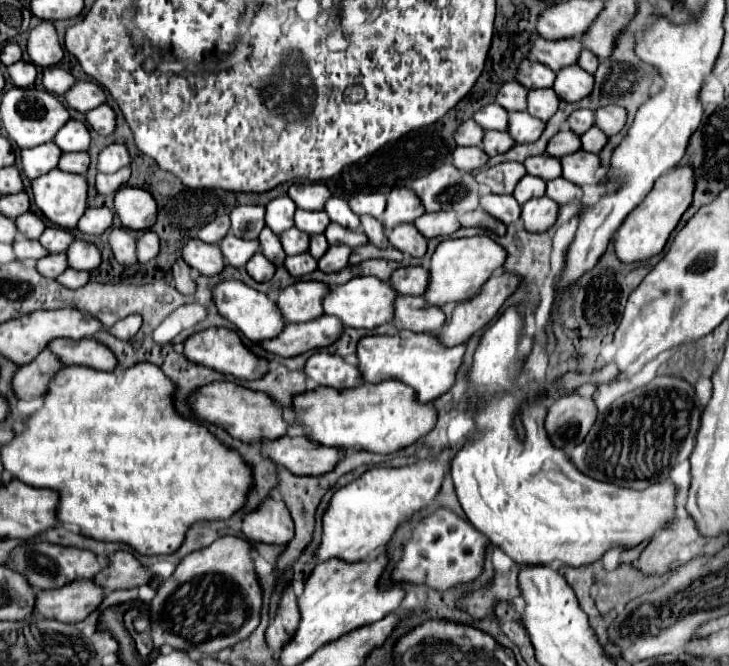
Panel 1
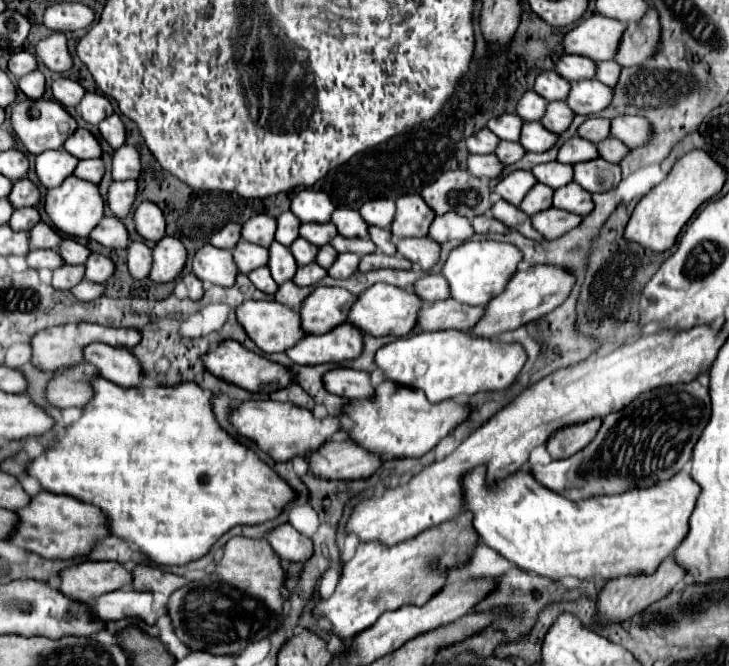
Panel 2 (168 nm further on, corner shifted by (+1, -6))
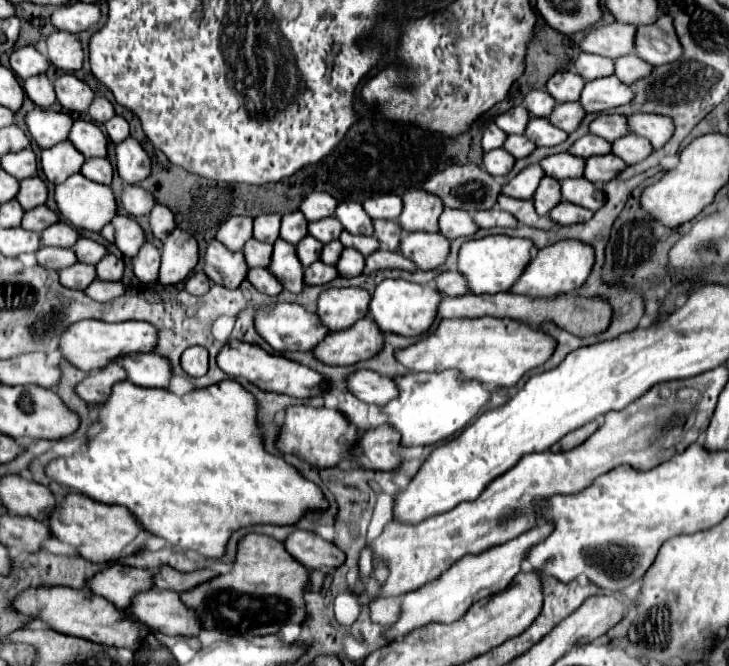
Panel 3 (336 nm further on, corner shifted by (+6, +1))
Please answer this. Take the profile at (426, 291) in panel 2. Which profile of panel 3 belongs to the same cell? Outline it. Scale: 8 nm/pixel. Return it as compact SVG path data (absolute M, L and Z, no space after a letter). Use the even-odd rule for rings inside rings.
M443 272L435 280L435 286L445 296L465 296L465 294L469 294L469 284L465 284L465 276L461 276L461 272Z

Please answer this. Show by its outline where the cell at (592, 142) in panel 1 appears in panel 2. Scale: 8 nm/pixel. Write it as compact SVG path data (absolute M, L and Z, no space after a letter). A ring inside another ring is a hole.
M614 137L604 139L604 141L598 143L596 147L598 147L598 155L600 155L602 159L608 159L610 163L618 163L618 161L628 153L628 147L626 147L622 141L614 139Z

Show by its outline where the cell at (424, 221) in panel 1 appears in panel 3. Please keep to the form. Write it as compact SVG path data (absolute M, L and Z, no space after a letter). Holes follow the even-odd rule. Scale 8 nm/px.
M445 208L439 218L439 232L449 240L455 240L459 236L473 236L477 230L479 226L469 212Z

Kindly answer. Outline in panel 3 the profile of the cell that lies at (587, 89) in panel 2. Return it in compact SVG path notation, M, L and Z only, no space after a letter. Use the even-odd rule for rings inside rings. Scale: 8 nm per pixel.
M609 76L609 78L587 82L579 102L587 112L603 112L629 104L631 100L633 100L631 86L617 80L617 76Z

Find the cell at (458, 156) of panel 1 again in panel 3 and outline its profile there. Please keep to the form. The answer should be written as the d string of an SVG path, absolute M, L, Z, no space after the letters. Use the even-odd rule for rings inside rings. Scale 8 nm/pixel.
M497 148L485 154L483 158L483 168L493 174L493 176L505 176L511 172L515 164L515 158L509 156L509 152L505 152L505 148Z

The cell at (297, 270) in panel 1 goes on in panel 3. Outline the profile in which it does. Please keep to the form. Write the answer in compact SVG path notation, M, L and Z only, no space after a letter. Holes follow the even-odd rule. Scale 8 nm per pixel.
M317 262L317 264L311 264L309 268L305 268L305 282L309 286L325 286L325 284L333 282L335 278L339 278L339 272L335 266Z

